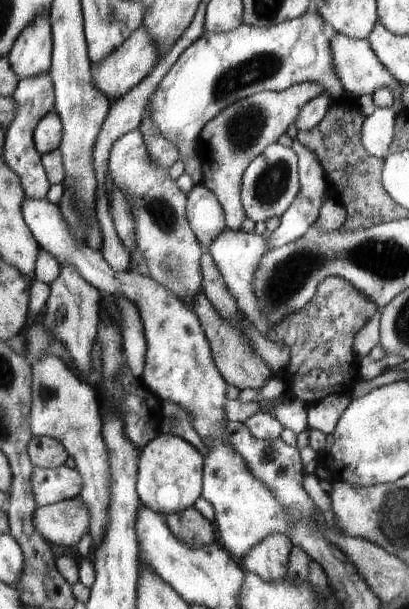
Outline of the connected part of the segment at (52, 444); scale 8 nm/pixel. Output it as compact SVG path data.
M32 436L27 452L35 468L61 467L69 458L68 451L61 441L53 440L50 436Z

